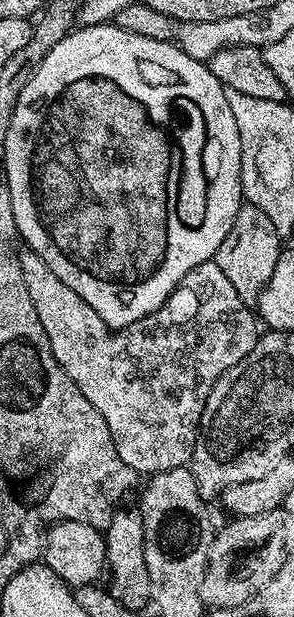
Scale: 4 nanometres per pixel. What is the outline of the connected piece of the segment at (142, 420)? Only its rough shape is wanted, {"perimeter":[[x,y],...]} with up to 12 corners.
{"perimeter":[[21,249],[54,360],[140,476],[188,466],[257,315],[214,260],[114,332]]}

